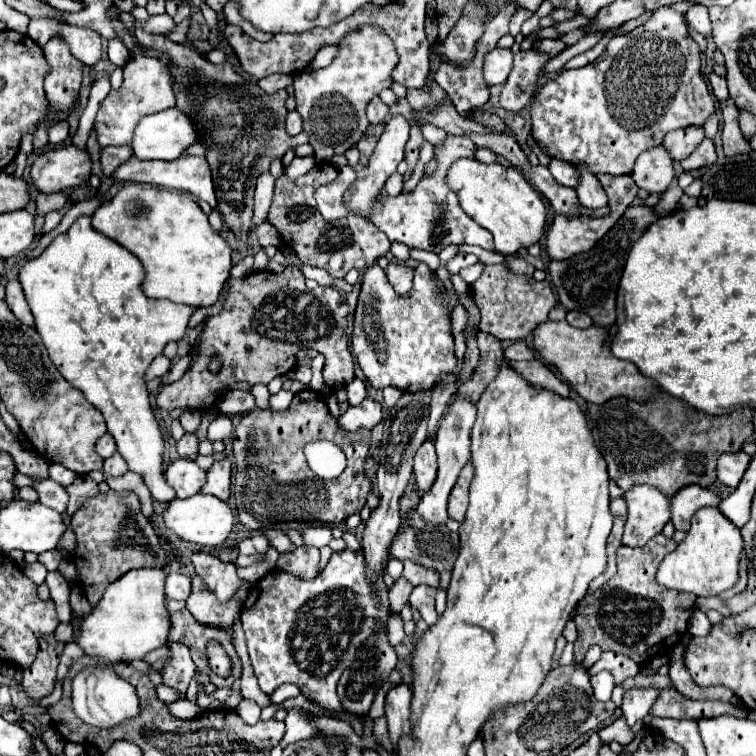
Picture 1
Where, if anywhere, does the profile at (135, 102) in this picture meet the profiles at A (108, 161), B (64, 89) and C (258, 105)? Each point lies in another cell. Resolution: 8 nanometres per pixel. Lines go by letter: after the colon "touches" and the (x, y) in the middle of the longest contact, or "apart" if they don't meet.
A: touches (116, 145)
B: apart
C: touches (173, 85)

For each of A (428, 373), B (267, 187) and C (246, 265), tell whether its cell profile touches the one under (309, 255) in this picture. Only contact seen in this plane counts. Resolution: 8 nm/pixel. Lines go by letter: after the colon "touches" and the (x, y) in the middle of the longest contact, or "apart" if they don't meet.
A: touches (368, 266)
B: touches (271, 199)
C: apart

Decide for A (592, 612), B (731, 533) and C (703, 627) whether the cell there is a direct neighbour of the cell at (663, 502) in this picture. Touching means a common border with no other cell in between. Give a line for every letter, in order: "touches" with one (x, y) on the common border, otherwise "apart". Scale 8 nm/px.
A: touches (643, 545)
B: apart
C: apart

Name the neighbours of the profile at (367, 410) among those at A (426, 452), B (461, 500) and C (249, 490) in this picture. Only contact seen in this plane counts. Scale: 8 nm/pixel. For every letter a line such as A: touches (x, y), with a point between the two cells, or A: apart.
A: apart
B: apart
C: touches (350, 430)

